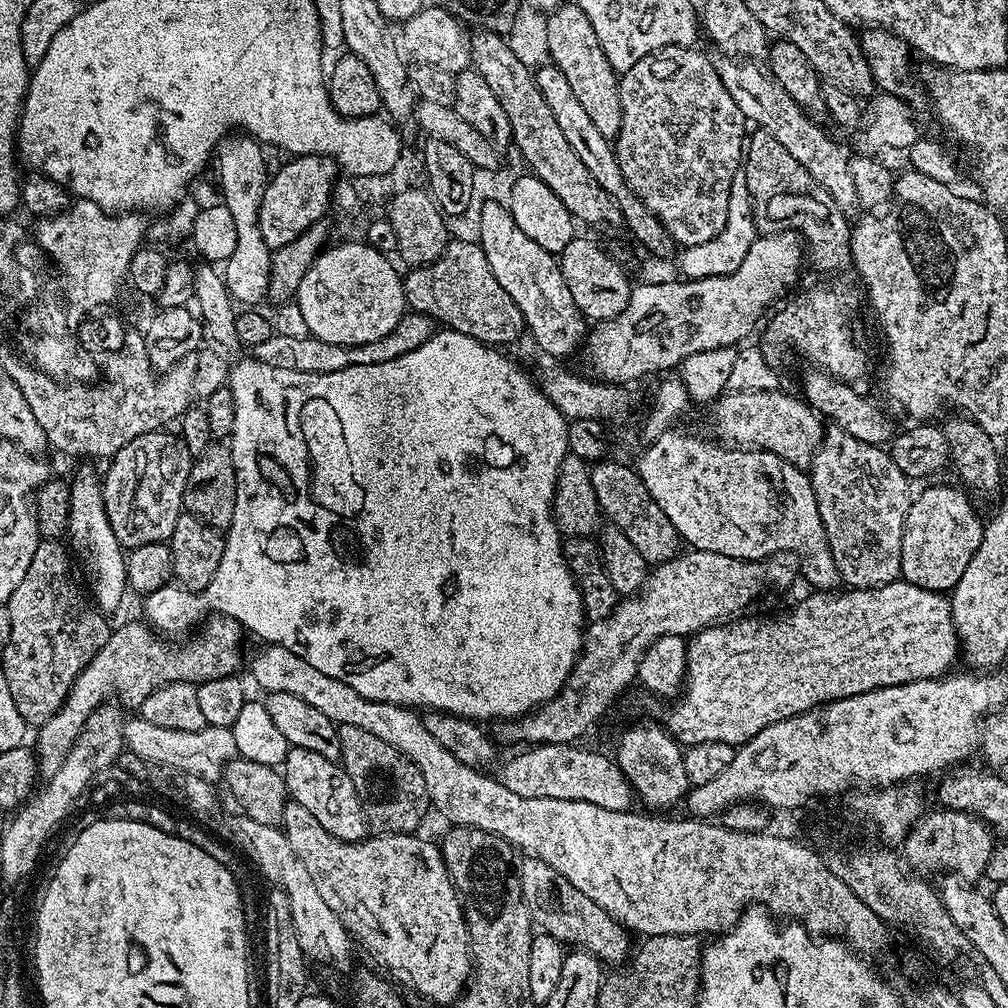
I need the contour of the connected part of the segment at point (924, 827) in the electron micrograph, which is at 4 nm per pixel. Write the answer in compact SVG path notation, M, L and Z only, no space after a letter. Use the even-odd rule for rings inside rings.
M941 807L940 812L921 815L911 832L903 841L903 855L909 861L925 860L932 868L942 868L949 873L962 875L965 879L976 882L985 875L988 863L994 851L994 833L983 820L971 812L957 812Z

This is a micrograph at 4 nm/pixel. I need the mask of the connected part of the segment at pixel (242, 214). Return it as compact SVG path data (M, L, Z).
M234 132L223 138L216 151L222 203L230 211L237 231L235 249L223 263L222 275L229 295L244 306L259 305L258 302L267 297L269 270L272 268L272 250L266 246L258 227L258 212L270 179L270 168L268 172L263 151L263 145L244 132Z

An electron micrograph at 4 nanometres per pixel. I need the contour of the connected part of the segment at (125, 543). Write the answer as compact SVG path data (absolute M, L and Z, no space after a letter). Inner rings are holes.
M172 430L144 433L127 442L126 446L122 446L111 457L108 465L112 465L109 466L108 473L102 476L106 518L110 518L110 530L114 530L114 538L118 538L119 547L125 550L171 541L174 526L178 526L178 518L185 511L184 491L188 485L194 457L184 439L175 431L170 431Z

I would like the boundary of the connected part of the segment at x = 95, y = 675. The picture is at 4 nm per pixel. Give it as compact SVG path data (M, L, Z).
M219 614L209 615L199 631L188 638L193 640L185 639L181 648L176 645L179 643L169 642L144 622L139 624L132 620L121 628L113 627L106 646L102 646L102 650L98 650L98 654L94 654L92 661L84 667L82 674L78 674L58 714L39 725L37 732L40 733L34 743L37 760L44 756L44 766L38 770L39 775L44 778L52 776L52 768L58 770L56 764L62 766L62 762L66 762L66 754L70 754L76 739L84 733L88 719L109 703L115 692L120 695L121 705L129 704L132 710L136 710L151 692L166 684L181 680L200 685L210 679L237 675L240 672L240 647L244 644L244 636L245 629L239 622Z

